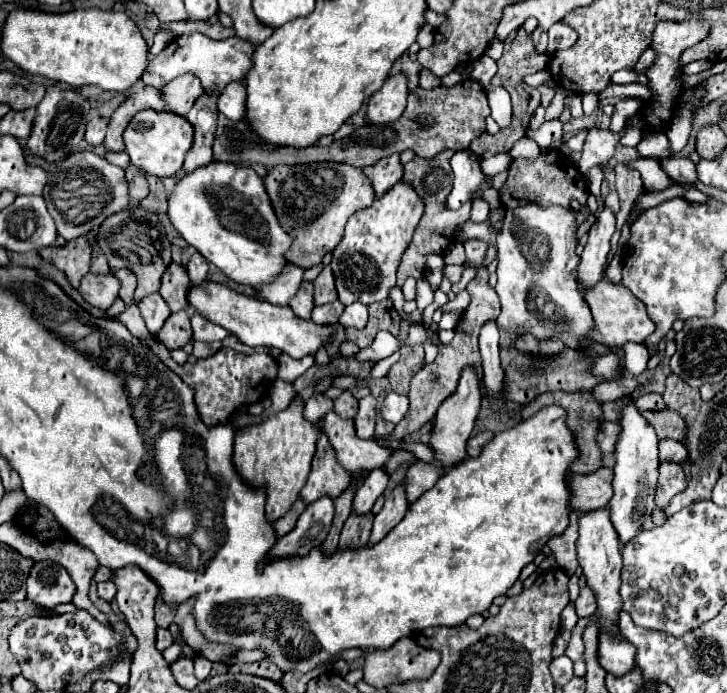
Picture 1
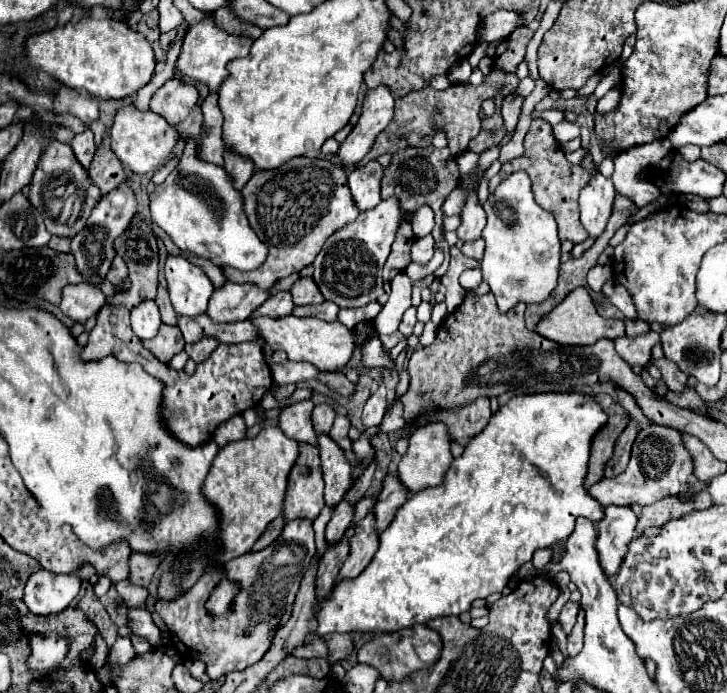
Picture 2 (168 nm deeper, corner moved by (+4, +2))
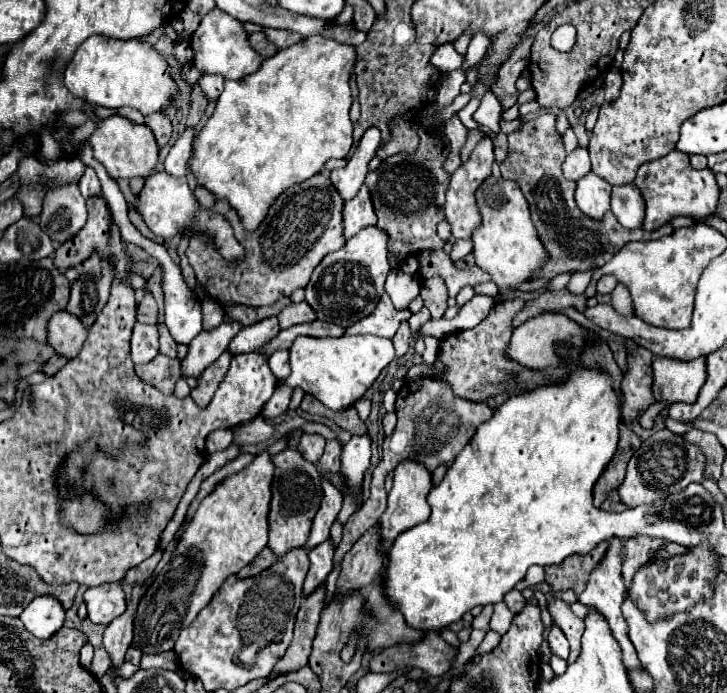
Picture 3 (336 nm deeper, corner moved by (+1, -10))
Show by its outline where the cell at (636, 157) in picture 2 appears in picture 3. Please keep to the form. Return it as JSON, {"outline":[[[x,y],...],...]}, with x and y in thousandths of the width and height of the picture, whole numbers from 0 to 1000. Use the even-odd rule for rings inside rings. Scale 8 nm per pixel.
{"outline":[[[871,263],[860,268],[843,268],[840,303],[857,326],[882,329],[882,317],[887,315],[887,289]]]}

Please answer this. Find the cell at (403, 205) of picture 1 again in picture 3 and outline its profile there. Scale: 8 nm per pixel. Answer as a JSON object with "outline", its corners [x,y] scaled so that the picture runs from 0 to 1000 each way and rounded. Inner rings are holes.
{"outline":[[[505,326],[494,338],[477,346],[477,352],[461,364],[453,364],[447,375],[431,390],[425,410],[420,413],[420,433],[444,465],[458,465],[472,473],[508,456],[530,421],[530,401],[538,390],[532,375],[535,338],[519,326]]]}

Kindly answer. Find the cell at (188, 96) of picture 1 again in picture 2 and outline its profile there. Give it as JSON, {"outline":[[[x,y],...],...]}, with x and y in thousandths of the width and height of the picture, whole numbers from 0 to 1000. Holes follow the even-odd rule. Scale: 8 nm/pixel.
{"outline":[[[231,115],[206,144],[206,159],[228,170],[231,179],[242,182],[253,173],[272,147],[272,130],[267,124],[256,124],[245,115]]]}

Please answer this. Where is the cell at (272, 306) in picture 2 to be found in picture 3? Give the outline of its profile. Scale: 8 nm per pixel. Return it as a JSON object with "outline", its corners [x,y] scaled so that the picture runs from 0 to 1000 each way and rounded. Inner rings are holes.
{"outline":[[[378,456],[365,459],[359,465],[351,465],[345,470],[337,470],[323,491],[315,496],[318,511],[334,511],[334,508],[356,508],[356,502],[373,491],[384,479],[384,462]]]}

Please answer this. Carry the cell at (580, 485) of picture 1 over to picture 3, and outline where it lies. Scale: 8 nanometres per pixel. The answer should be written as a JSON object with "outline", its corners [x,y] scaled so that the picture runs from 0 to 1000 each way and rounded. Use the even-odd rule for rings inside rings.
{"outline":[[[912,618],[884,635],[882,646],[868,658],[862,672],[862,687],[851,701],[851,719],[862,733],[873,733],[879,727],[898,727],[901,722],[912,722],[920,713],[931,713],[945,704],[950,696],[967,693],[970,658],[956,644],[939,635],[939,629]]]}

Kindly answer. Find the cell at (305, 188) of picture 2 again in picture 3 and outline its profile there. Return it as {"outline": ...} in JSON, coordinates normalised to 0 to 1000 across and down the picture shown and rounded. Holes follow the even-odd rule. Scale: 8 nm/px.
{"outline":[[[439,248],[425,260],[395,271],[370,297],[365,317],[351,332],[337,332],[329,309],[315,303],[309,312],[323,329],[323,343],[340,358],[340,375],[334,381],[312,381],[290,355],[282,355],[279,343],[260,349],[257,372],[265,384],[271,404],[301,436],[337,439],[337,442],[370,442],[387,427],[400,427],[406,416],[420,416],[433,384],[458,361],[475,352],[472,341],[472,286],[455,266],[453,254]]]}

